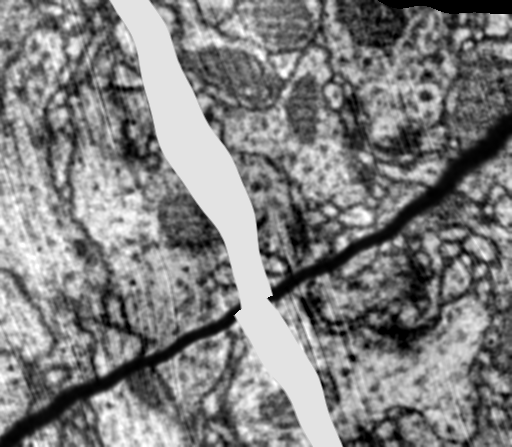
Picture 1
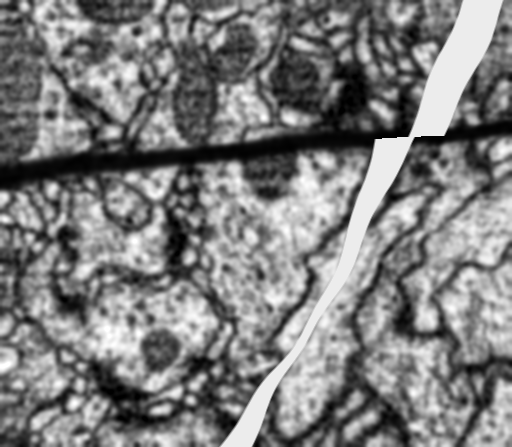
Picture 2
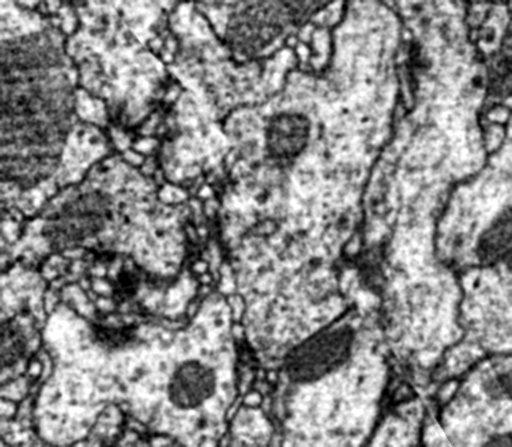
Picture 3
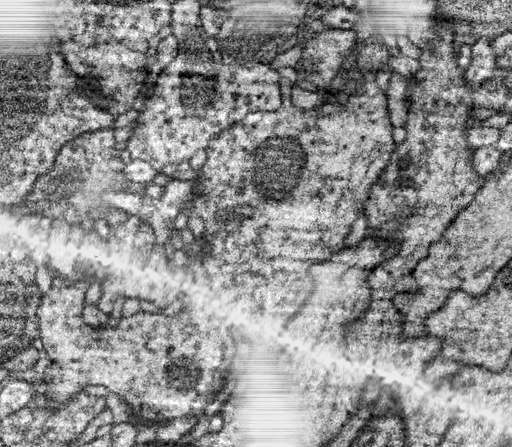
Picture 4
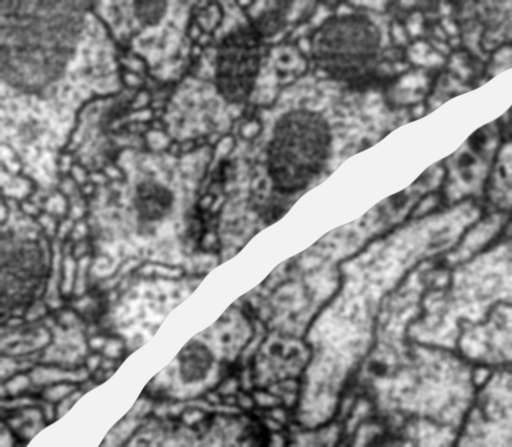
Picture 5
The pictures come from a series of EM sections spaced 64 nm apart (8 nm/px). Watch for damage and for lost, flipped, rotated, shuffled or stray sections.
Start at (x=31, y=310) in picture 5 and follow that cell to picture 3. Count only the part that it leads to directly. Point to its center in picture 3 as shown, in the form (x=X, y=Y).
(x=17, y=391)

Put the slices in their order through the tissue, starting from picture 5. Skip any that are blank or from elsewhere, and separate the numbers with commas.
5, 2, 4, 1, 3

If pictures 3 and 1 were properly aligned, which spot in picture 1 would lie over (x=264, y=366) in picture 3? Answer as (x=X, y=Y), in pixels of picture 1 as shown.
(x=197, y=403)

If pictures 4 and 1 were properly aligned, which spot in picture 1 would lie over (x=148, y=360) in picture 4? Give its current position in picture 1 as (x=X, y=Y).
(x=351, y=380)

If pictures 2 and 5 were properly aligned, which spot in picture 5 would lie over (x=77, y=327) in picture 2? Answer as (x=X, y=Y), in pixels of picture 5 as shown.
(x=101, y=313)

